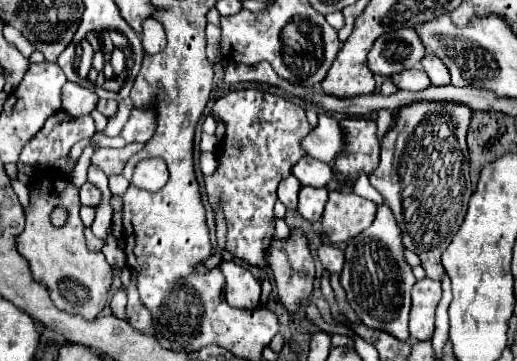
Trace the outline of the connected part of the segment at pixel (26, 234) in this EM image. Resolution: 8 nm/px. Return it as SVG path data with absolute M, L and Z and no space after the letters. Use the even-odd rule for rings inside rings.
M59 171L51 173L45 183L37 183L35 191L31 191L31 203L25 211L25 231L17 237L17 249L29 261L37 283L47 287L55 307L71 315L83 315L83 319L91 321L107 305L113 271L103 253L87 251L83 237L85 225L79 219L79 207L81 203L77 189L69 183L69 179ZM55 207L63 207L67 211L67 223L63 227L55 227L51 223L51 213Z

